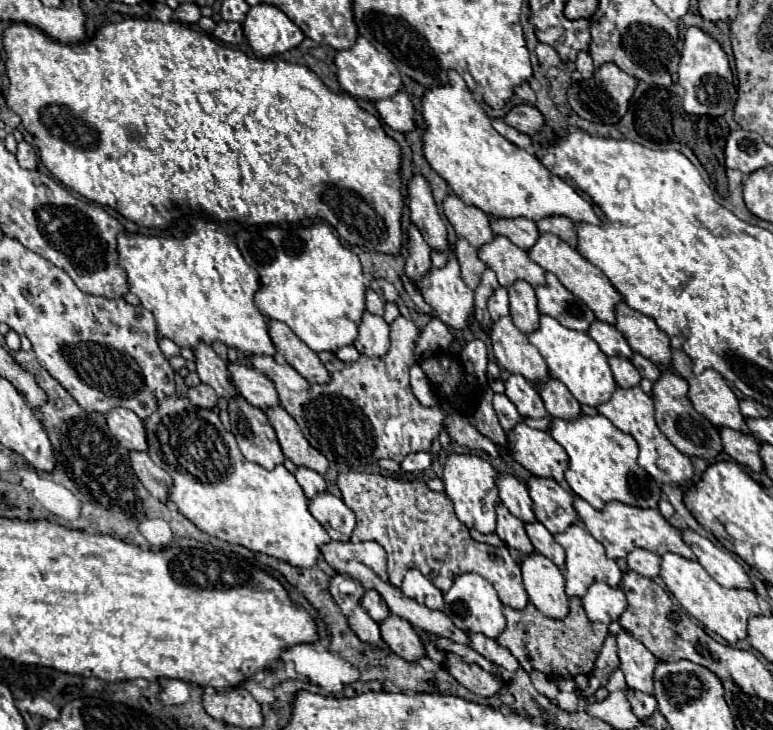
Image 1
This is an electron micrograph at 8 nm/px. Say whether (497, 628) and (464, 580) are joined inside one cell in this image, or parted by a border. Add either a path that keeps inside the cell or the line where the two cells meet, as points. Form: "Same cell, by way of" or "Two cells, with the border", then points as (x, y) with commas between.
Same cell, by way of (497, 623), (488, 611), (478, 582)

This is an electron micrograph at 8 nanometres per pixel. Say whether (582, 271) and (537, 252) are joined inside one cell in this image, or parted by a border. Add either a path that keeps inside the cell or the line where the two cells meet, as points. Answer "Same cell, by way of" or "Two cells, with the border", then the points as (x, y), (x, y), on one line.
Same cell, by way of (576, 277)

